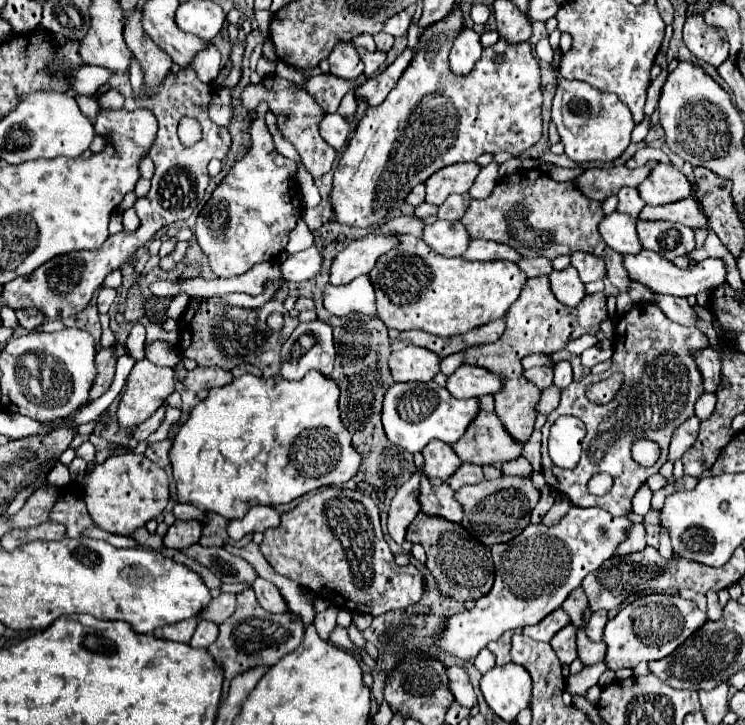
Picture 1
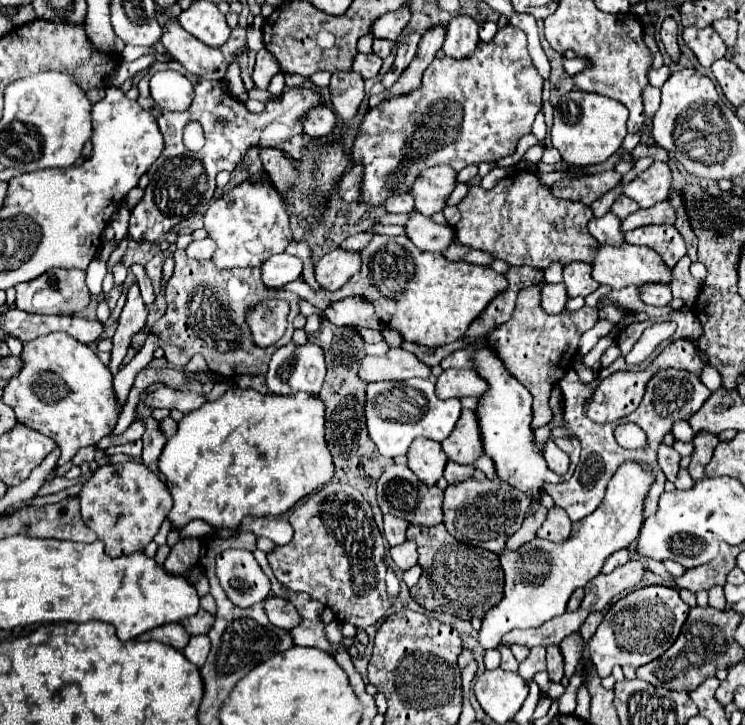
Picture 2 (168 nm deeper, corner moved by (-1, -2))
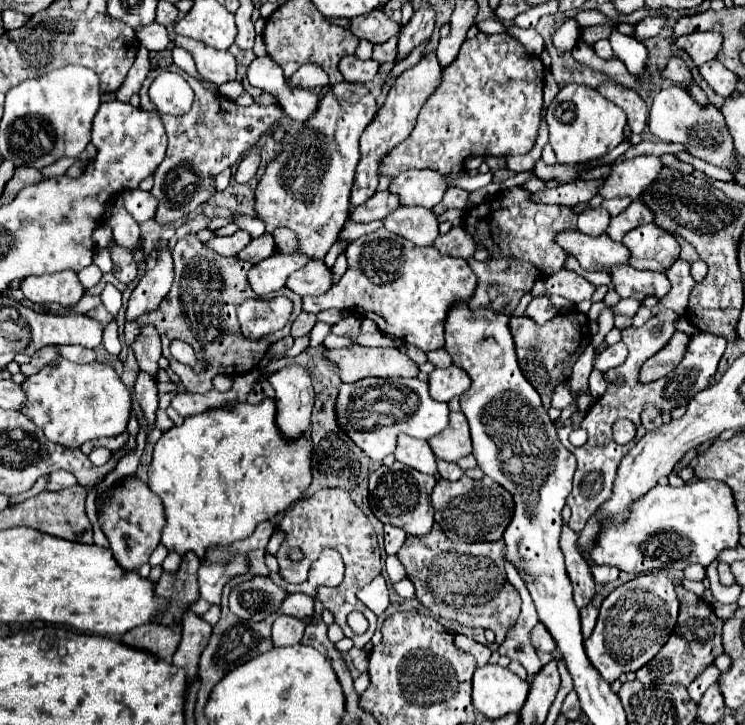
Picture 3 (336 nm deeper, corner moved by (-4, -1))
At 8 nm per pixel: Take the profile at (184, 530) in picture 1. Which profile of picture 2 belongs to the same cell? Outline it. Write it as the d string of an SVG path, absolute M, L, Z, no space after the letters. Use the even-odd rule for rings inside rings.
M182 538L172 546L172 550L164 562L164 568L170 574L180 574L180 576L188 578L186 572L194 564L198 564L198 554L200 554L200 540L198 538Z

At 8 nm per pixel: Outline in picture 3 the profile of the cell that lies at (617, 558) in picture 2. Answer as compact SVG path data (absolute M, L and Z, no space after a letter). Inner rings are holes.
M593 565L591 567L591 573L597 581L597 585L605 585L609 581L615 581L619 577L619 569L613 569L613 567L599 567L599 565Z

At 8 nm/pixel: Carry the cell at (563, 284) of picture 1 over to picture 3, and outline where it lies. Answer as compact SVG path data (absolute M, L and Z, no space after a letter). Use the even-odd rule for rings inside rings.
M535 297L531 299L531 303L525 309L525 317L537 321L537 325L543 325L545 321L549 321L551 317L557 315L557 309L549 303L549 297Z

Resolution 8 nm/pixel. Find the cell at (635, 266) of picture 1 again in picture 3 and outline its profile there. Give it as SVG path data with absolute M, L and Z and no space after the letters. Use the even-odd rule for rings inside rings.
M565 229L555 235L555 241L587 271L603 271L609 265L623 265L629 261L629 249L609 241L607 235L591 237L577 229Z

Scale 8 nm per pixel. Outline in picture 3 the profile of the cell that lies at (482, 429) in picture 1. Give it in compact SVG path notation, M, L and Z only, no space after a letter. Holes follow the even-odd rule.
M455 411L449 415L449 425L439 435L431 437L429 445L437 459L445 459L453 463L457 461L457 465L463 471L477 467L477 463L473 461L473 455L469 455L471 435L469 435L469 425L465 421L465 415L461 411Z

